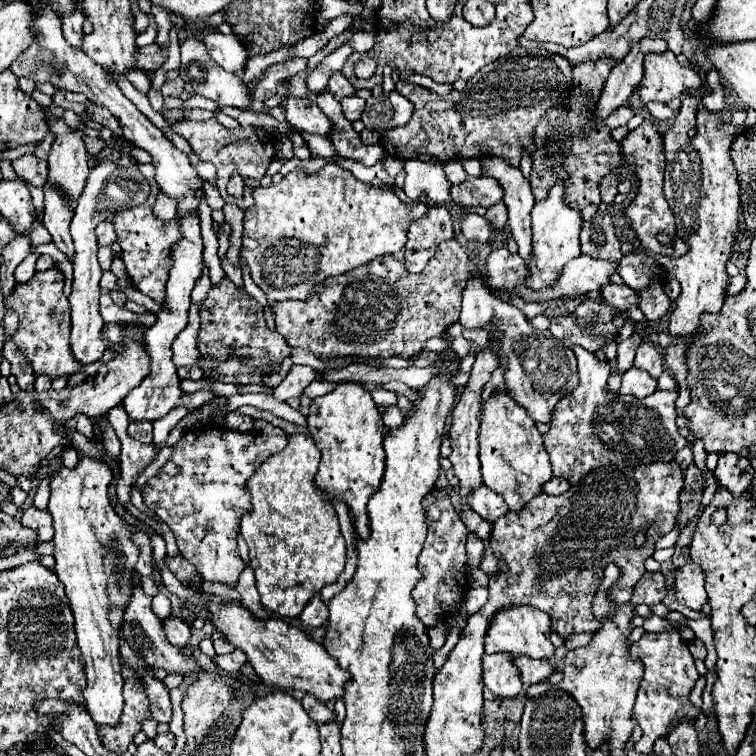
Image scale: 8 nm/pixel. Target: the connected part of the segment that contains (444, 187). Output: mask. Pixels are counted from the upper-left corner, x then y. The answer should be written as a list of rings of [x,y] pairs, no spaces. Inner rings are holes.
[[[406,161],[406,181],[404,193],[414,201],[422,191],[428,193],[428,199],[434,203],[448,203],[452,183],[448,181],[442,165],[428,165],[428,161]]]

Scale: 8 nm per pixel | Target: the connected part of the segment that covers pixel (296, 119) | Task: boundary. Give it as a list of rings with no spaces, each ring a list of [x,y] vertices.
[[[286,99],[282,107],[286,109],[286,121],[298,131],[322,137],[328,137],[328,133],[332,131],[332,121],[324,117],[322,109],[316,103],[304,99]]]

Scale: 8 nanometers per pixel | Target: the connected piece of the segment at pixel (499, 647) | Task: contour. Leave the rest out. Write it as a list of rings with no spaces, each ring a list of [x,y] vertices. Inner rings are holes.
[[[510,605],[504,611],[500,609],[500,613],[496,613],[496,617],[492,617],[492,623],[488,625],[484,649],[486,653],[506,651],[512,657],[530,655],[536,659],[550,659],[554,655],[554,645],[550,643],[550,617],[534,605]]]

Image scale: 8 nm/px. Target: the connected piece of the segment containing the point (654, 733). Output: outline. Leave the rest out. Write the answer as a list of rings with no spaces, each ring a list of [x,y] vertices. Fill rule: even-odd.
[[[670,629],[664,633],[645,633],[642,639],[632,643],[632,657],[640,657],[644,663],[644,675],[642,675],[638,699],[632,711],[636,725],[642,729],[642,739],[634,745],[634,749],[650,755],[652,743],[668,733],[670,723],[682,721],[684,717],[696,719],[696,715],[700,713],[700,709],[694,709],[694,705],[688,699],[700,675],[696,671],[694,657],[690,655],[686,641],[680,639],[676,629]]]

